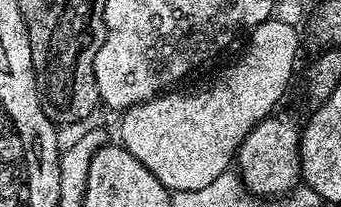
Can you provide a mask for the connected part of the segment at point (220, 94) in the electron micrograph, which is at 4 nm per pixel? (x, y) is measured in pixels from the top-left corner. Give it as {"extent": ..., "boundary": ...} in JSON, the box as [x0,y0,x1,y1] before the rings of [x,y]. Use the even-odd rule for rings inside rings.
{"extent":[118,17,299,191],"boundary":[[[276,17],[251,28],[246,36],[247,48],[243,56],[220,79],[213,80],[211,87],[191,91],[188,95],[175,89],[122,112],[118,142],[129,153],[133,153],[133,157],[137,157],[137,161],[141,161],[141,165],[145,165],[145,169],[149,169],[149,173],[153,173],[169,191],[195,191],[207,187],[219,175],[229,171],[245,137],[262,119],[278,108],[275,106],[282,101],[291,83],[291,74],[295,71],[295,58],[299,55],[297,32],[295,25],[285,24]]]}

